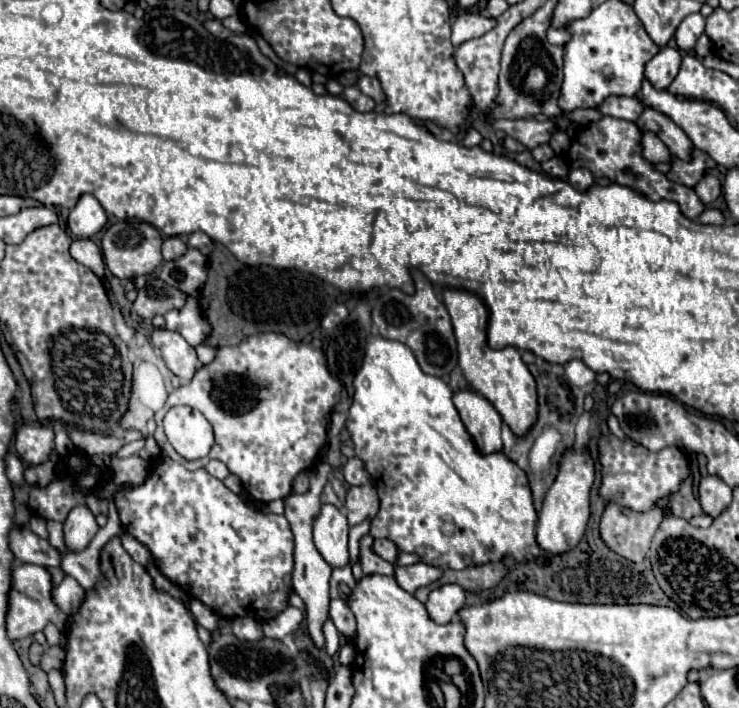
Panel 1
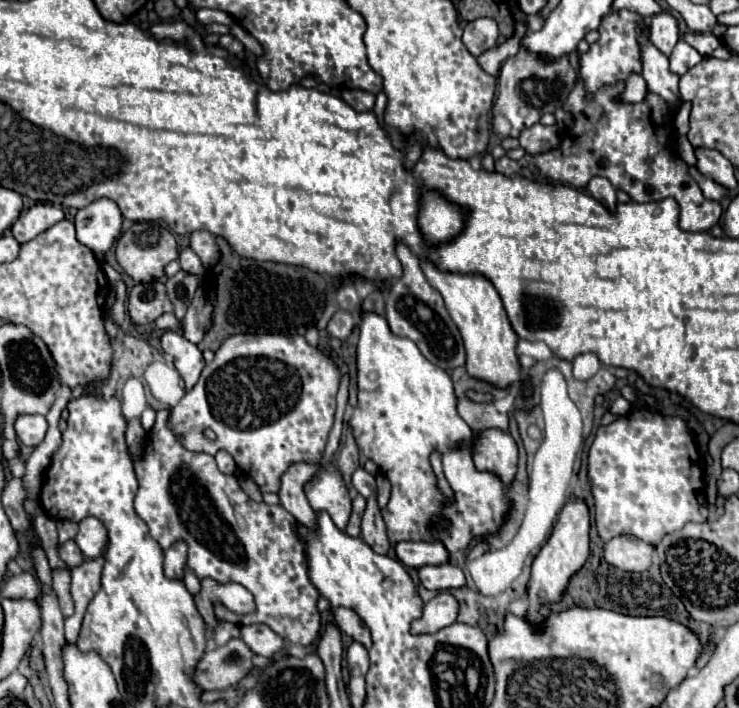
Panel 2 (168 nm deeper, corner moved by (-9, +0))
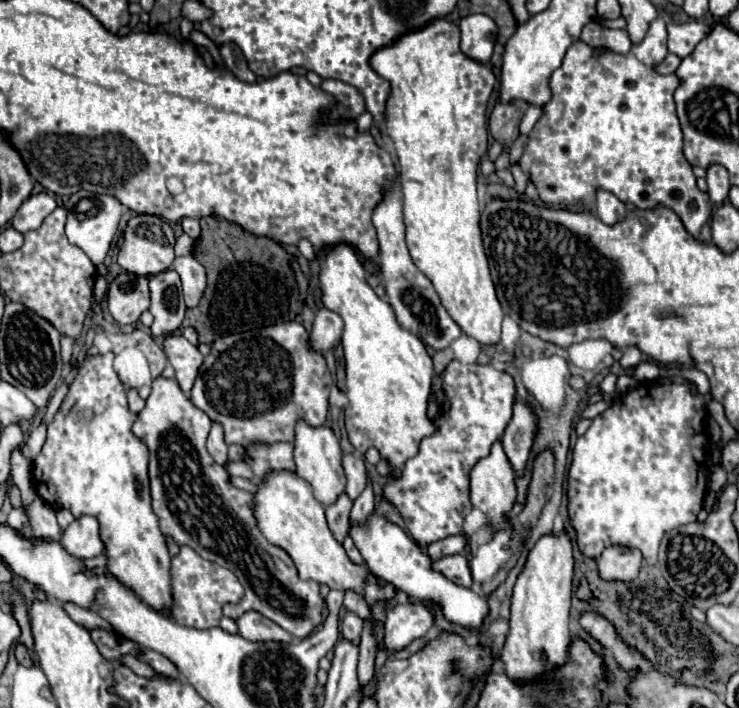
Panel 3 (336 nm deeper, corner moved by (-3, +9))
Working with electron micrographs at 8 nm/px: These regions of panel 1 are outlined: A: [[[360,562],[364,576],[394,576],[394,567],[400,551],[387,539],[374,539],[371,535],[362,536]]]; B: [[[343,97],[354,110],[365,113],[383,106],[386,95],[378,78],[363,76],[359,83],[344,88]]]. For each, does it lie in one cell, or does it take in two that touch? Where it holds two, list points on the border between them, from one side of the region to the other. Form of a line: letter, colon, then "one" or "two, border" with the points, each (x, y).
A: two, border (374, 539), (371, 548), (383, 559), (395, 565)
B: two, border (355, 85), (368, 95), (377, 107)

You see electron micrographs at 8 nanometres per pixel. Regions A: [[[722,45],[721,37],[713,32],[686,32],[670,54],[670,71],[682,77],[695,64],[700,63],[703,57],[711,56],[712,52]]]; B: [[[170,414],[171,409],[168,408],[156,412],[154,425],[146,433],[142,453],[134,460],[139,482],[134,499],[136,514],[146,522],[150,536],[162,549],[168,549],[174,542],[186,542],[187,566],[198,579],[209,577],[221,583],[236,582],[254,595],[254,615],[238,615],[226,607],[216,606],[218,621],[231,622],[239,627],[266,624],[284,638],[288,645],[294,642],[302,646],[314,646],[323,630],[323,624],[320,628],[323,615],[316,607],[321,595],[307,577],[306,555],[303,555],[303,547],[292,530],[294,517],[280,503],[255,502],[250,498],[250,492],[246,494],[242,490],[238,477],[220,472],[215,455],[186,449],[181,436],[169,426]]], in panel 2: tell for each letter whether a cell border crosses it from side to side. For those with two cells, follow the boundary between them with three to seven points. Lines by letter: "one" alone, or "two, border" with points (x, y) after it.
A: two, border (681, 39), (692, 45), (703, 56)
B: one

